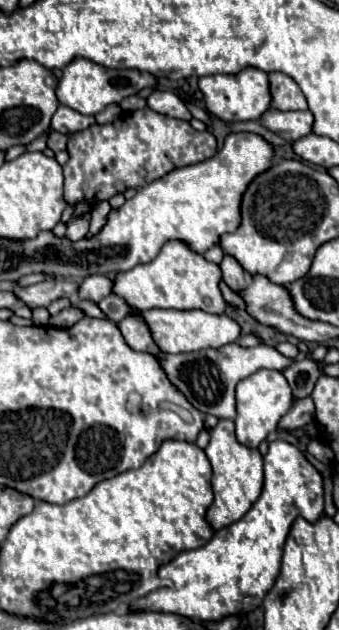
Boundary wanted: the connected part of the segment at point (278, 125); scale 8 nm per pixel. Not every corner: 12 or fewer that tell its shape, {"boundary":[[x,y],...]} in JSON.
{"boundary":[[267,110],[263,124],[295,142],[313,132],[309,110]]}

